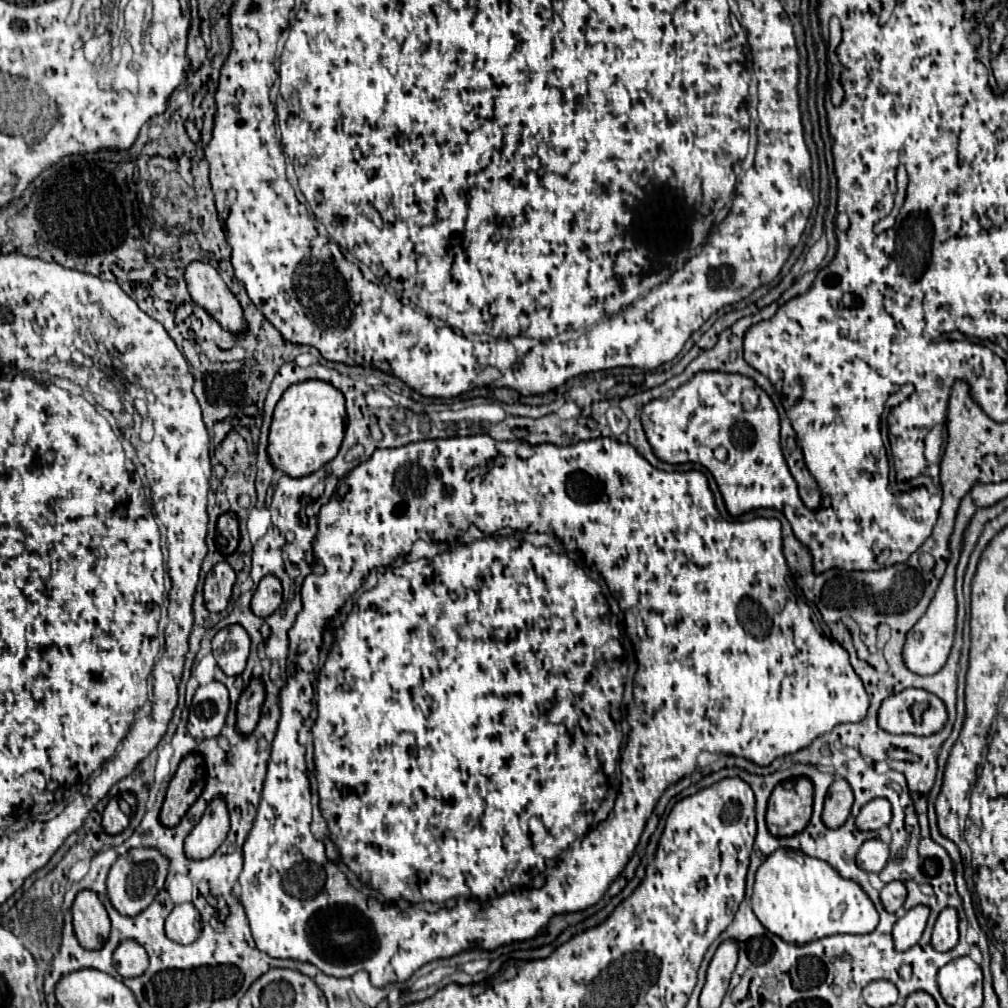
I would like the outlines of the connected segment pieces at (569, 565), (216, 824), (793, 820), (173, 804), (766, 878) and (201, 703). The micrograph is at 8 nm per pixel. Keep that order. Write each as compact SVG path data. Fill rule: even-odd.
M470 435L470 437L448 437L448 439L434 439L434 441L418 441L418 443L408 443L408 445L402 445L402 447L396 447L396 449L376 449L376 451L374 451L374 455L372 455L372 457L370 457L370 459L368 459L368 461L364 461L364 463L360 463L360 465L358 465L358 467L356 467L356 469L354 469L354 471L352 471L352 473L350 473L350 475L348 475L348 477L344 477L344 479L342 479L342 481L340 481L340 483L338 483L338 487L336 487L336 491L334 491L334 495L332 495L332 499L330 499L330 503L326 503L326 505L324 505L324 507L322 507L322 509L320 509L320 515L318 515L318 517L320 517L320 521L318 521L318 537L316 537L316 541L314 541L314 555L316 555L316 559L318 559L318 563L322 563L322 565L324 565L324 573L322 573L322 575L316 575L316 573L312 573L312 575L308 575L308 577L306 577L306 579L304 579L304 585L302 585L302 605L304 605L304 607L302 607L302 613L298 613L298 617L296 617L296 623L294 623L294 625L292 625L292 629L290 629L290 631L288 631L288 637L290 637L290 639L300 639L300 641L302 641L302 643L300 643L300 649L298 649L298 653L296 653L296 667L294 667L294 673L288 673L288 685L286 685L286 687L284 687L284 689L282 689L282 693L280 693L280 709L282 709L282 717L280 717L280 723L278 723L278 731L276 731L276 737L274 737L274 743L272 743L272 755L270 755L270 761L268 761L268 773L266 773L266 781L264 781L264 789L262 789L262 799L260 799L260 805L258 805L258 815L256 815L256 821L254 821L254 827L252 827L252 831L250 831L250 835L248 835L248 839L246 839L246 843L244 843L244 869L242 869L242 873L240 873L240 879L238 879L238 881L240 881L240 885L242 885L242 893L240 893L240 901L242 901L242 905L244 905L244 909L246 909L246 917L248 917L248 921L250 921L250 929L252 929L252 937L254 937L254 941L256 941L256 947L258 947L258 949L260 949L260 951L264 951L264 953L268 953L268 955L270 955L270 957L280 957L280 959L286 959L286 957L290 957L290 959L298 959L298 961L308 961L308 963L312 963L312 965L316 965L316 967L318 967L318 969L322 969L322 971L324 971L324 973L326 973L326 975L334 975L334 977L350 977L350 975L354 975L354 973L356 973L356 971L360 971L360 969L362 969L362 967L364 967L364 969L366 969L366 971L368 971L368 973L370 973L370 981L372 981L372 985L374 985L374 987L384 987L384 985L388 985L388 983L392 983L392 981L406 981L406 979L410 979L410 975L412 975L412 973L414 973L414 971L416 971L416 969L420 969L420 967L422 967L422 965L426 965L426 963L430 963L430 961L434 961L434 959L442 959L442 957L452 957L452 955L458 955L458 953L460 953L460 951L466 951L466 949L474 949L474 947L480 947L480 949L488 949L488 951L492 951L492 949L496 949L496 947L500 947L500 945L504 945L504 943L510 943L510 941L524 941L524 939L532 939L532 937L534 937L534 935L536 935L536 933L538 933L538 931L542 931L542 929L544 929L544 927L546 927L546 925L548 925L548 921L550 921L550 917L552 917L552 915L558 915L558 913L570 913L570 911L582 911L582 909L586 909L586 907L590 907L590 905L594 905L594 903L598 903L598 901L600 901L600 899L602 899L602 895L604 895L604 893L606 893L606 889L608 889L608 885L610 885L610 883L612 883L612 881L614 881L614 879L616 879L616 877L618 877L618 875L620 875L620 871L622 871L622 869L624 869L624 865L626 865L626 863L628 863L628 859L630 859L630 855L632 855L632 851L634 851L634 847L636 847L636 845L638 845L638 839L640 839L640 833L642 833L642 829L644 829L644 825L646 825L646 819L648 819L648 817L650 817L650 815L652 815L652 809L654 809L654 805L656 805L656 801L658 801L658 799L660 799L660 795L662 795L662 793L664 793L664 791L666 791L666 787L668 787L668 785L672 785L672 783L676 783L676 781L680 781L680 779L682 779L682 777L684 777L684 775L690 775L690 773L692 773L692 771L694 771L694 769L696 769L696 755L698 755L698 753L700 753L700 751L702 751L702 749L706 749L706 751L724 751L724 753L728 753L728 755L740 755L740 757L746 757L746 759L750 759L750 761L754 761L754 763L758 763L758 765L770 765L770 763L772 763L772 761L774 761L774 759L776 759L776 757L782 757L782 755L790 755L790 753L796 753L796 751L800 751L800 749L804 749L804 747L808 747L808 745L810 745L810 743L812 743L812 741L814 741L814 739L816 739L816 737L818 737L818 735L824 735L824 733L830 733L830 731L832 731L832 729L834 729L834 727L836 727L836 725L840 725L840 723L858 723L858 721L864 721L864 719L866 719L866 709L868 709L868 705L870 705L870 701L868 701L868 695L866 695L866 691L864 691L864 685L862 685L862 681L860 681L860 677L858 677L858 675L856 675L856 673L854 673L854 669L852 669L852 665L850 665L850 661L848 661L848 653L846 653L846 649L842 649L842 645L838 645L838 641L834 641L834 639L830 639L830 637L828 637L828 639L826 639L826 635L824 635L824 625L822 625L822 621L820 621L820 613L818 613L818 611L816 611L816 609L814 609L814 607L812 607L812 605L808 605L808 603L806 603L806 601L804 601L804 597L802 597L802 593L800 593L800 591L798 591L798 589L796 589L796 587L792 587L792 585L790 585L790 569L788 569L788 563L786 563L786 559L784 559L784 553L782 553L782 531L780 531L780 521L778 521L778 519L762 519L762 517L758 517L758 519L752 519L752 521L746 521L746 522L741 522L741 521L735 521L735 523L733 523L733 522L730 522L730 521L724 521L724 519L722 519L722 517L720 517L720 513L718 513L718 511L716 511L716 505L714 505L714 497L712 497L712 491L710 491L710 487L708 487L708 479L706 479L706 475L704 475L704 473L700 473L700 471L684 471L684 473L678 473L678 471L674 471L674 473L666 473L666 471L660 471L660 469L656 469L656 467L652 467L652 465L650 465L650 463L648 463L648 461L646 461L646 459L644 459L644 457L642 457L642 455L640 455L640 453L638 453L638 451L636 451L636 449L634 449L634 447L632 447L632 445L626 445L626 443L618 443L618 441L614 441L614 439L610 439L610 437L598 437L598 439L592 439L592 441L580 441L580 443L574 443L574 445L568 445L568 447L558 447L558 445L550 445L550 443L544 443L544 445L536 445L536 447L534 447L534 449L532 449L532 447L530 447L530 445L526 445L526 441L502 441L502 443L498 443L498 441L494 441L494 439L492 439L492 437L490 437L490 435ZM502 443L518 443L518 457L514 457L514 453L510 453L510 457L506 457L506 445L502 445ZM462 527L464 527L464 531L466 531L466 530L467 530L467 529L468 529L468 530L467 530L467 531L466 531L466 532L465 532L465 533L464 533L464 535L463 535L463 536L462 536L462 537L461 537L461 540L462 540L462 542L464 542L464 543L471 543L471 542L472 542L472 541L473 541L473 540L477 540L477 539L482 539L482 538L483 538L483 537L484 537L484 534L483 534L483 533L482 533L482 532L481 532L481 531L480 531L480 530L479 530L479 529L482 529L482 531L484 531L484 533L486 533L486 535L494 535L494 533L496 533L496 531L500 531L500 529L502 529L502 530L501 530L501 532L499 532L499 533L498 533L498 537L499 537L499 538L502 538L502 539L504 539L504 541L498 541L498 539L494 539L494 537L488 537L488 539L482 539L482 541L474 541L474 543L472 543L472 545L464 545L464 543L454 543L454 545L452 545L452 547L450 547L450 549L448 549L448 551L442 551L442 553L440 553L440 555L436 555L436 554L438 554L438 553L439 553L439 552L440 552L440 547L439 547L439 548L436 548L436 547L438 547L438 546L435 546L435 545L438 545L438 543L446 543L446 533L450 533L450 537L452 537L452 533L454 533L454 537L456 537L456 535L458 535L458 531L462 531ZM512 529L514 529L514 531L520 531L520 533L525 533L525 537L520 537L520 541L522 541L522 543L518 543L518 541L516 541L516 539L514 539L514 537L510 537L510 535L513 535L513 534L514 534L514 535L515 535L515 536L516 536L516 537L518 537L518 536L517 536L517 534L516 534L516 533L515 533L515 532L514 532L514 531L513 531L513 530L512 530ZM550 535L554 535L554 537L558 537L558 539L560 539L560 541L562 541L562 545L564 545L564 551L566 551L566 553L567 553L567 556L568 556L568 557L569 557L569 559L568 559L568 557L554 557L554 555L552 555L552 553L550 553L550 550L551 550L551 551L552 551L552 552L553 552L553 553L558 553L558 552L560 552L560 551L562 551L562 546L561 546L561 547L560 547L560 545L558 545L558 541L556 541L556 539L554 539L554 537L550 537ZM573 554L576 554L576 555L578 555L578 557L580 557L580 559L584 559L584 563L586 563L586 565L588 565L588 567L590 567L590 569L594 569L594 571L593 571L593 579L594 579L594 580L595 580L595 581L597 581L597 582L598 582L598 584L599 584L599 585L600 585L600 586L601 586L601 588L602 588L602 589L603 589L603 590L607 590L607 588L608 588L608 589L610 589L610 595L612 595L612 597L614 597L614 599L616 599L616 600L612 600L612 601L609 601L609 604L610 604L610 611L608 611L608 601L606 601L606 595L604 595L604 593L602 593L602 591L600 591L600 587L598 587L598 585L596 585L596 583L594 583L594 581L592 581L592 579L590 579L590 577L588 577L588 575L586 575L586 573L584 573L584 569L582 569L582 567L578 567L578 565L576 565L576 563L572 563L572 561L570 561L570 560L576 560L576 561L579 561L579 560L578 560L578 558L577 558L577 556L576 556L576 555L573 555ZM380 563L382 563L382 565L388 565L388 563L393 563L393 565L392 565L392 566L394 566L394 567L398 567L398 569L388 569L388 571L386 571L386 575L382 575L382 577L380 577L380 583L378 583L378 575L379 575L379 574L382 574L382 573L384 573L384 572L385 572L385 567L380 567ZM352 595L354 595L354 596L353 596L353 600L352 600L352 602L353 602L353 603L356 603L356 602L357 602L357 600L358 600L358 603L356 603L356 605L354 605L354 609L352 609L352 613L350 613L350 615L348 615L348 619L346 619L346 623L344 623L344 625L342 625L342 627L340 627L340 629L338 629L338 631L336 631L336 635L334 635L334 643L332 643L332 647L330 647L330 651L328 651L328 661L326 661L326 659L327 659L327 650L325 650L325 647L322 647L322 643L325 643L325 635L332 635L332 633L331 633L331 631L330 631L330 630L327 630L327 631L326 631L326 629L328 629L328 627L330 627L330 621L332 621L332 622L331 622L331 627L332 627L332 628L336 628L336 627L338 627L338 626L339 626L339 620L337 620L337 618L336 618L336 619L334 619L334 620L332 620L332 617L336 617L336 615L338 615L338 609L342 609L342 605L344 605L344 603L346 603L346 601L348 601L348 599L350 599L350 597L352 597ZM620 609L622 609L622 613L624 613L624 623L626 623L626 627L628 627L628 639L630 639L630 643L632 643L632 649L634 649L634 655L636 655L636 661L638 661L638 671L636 671L636 675L634 675L634 699L632 699L632 701L630 701L630 705L628 705L628 723L630 723L630 727L632 727L632 729L630 729L630 733L628 733L628 741L626 741L626 745L624 745L624 751L622 751L622 759L620 759L620 771L622 771L622 779L620 779L620 787L618 787L618 795L616 795L616 805L614 805L614 809L612 809L612 813L610 813L610 817L608 817L608 819L606 819L606 821L602 821L602 823L598 823L598 825L596 825L596 827L594 827L594 829L592 829L592 831L588 831L588 825L590 825L590 823L592 823L592 817L594 817L594 813L596 813L596 811L598 811L598 807L600 807L600 803L602 803L602 799L604 799L604 795L606 795L606 781L612 781L612 779L614 779L614 769L616 769L616 761L618 761L618 749L620 749L620 743L622 743L622 729L620 729L620 717L618 717L618 711L620 711L620 691L624 691L624 677L626 677L626 661L624 661L624 657L626 657L626 651L624 651L624 647L622 647L622 639L620 639L620 629L618 629L618 623L616 623L616 619L614 619L614 615L616 615L616 616L618 616L618 615L619 615L619 612L620 612ZM316 665L318 665L318 669L320 669L320 673L318 673L318 683L316 683L316 697L318 697L318 701L316 701L316 711L318 711L318 715L316 715L316 723L314 723L314 727L312 727L312 726L311 726L311 718L310 718L310 715L312 715L312 713L314 713L314 701L312 701L312 699L314 699L314 679L316 679L316 673L314 673L314 671L316 671ZM304 746L305 746L305 747L306 747L306 753L305 753L305 762L306 762L306 765L307 765L307 766L308 766L308 765L310 765L310 764L311 764L311 765L312 765L312 766L313 766L313 751L314 751L314 763L316 763L316 779L318 779L318 795L317 795L317 792L313 792L313 791L311 791L311 793L310 793L310 779L308 779L308 773L306 773L306 769L304 769ZM330 833L332 833L332 837L334 837L334 841L336 841L336 845L338 845L338 847L340 847L340 853L342 853L342 863L344 863L344 865L346 865L346 867L348 867L348 869L350 869L350 871L354 871L354 873L356 873L356 875L358 875L358 877L360 877L360 881L362 881L362 883L364 883L364 885L368 885L368 887L372 887L372 889L378 889L378 891L380 891L380 893L382 893L382 895L384 895L384 897L386 897L386 901L390 901L390 903L380 903L380 901L376 901L376 899L374 899L374 897L366 897L366 895L364 895L364 893L362 893L362 891L360 891L360 889L356 889L356 887L354 887L354 885L352 885L352 883L350 883L350 881L348 881L348 879L346 879L346 875L344 875L344 871L342 871L342 869L340 869L340 867L338 867L338 863L334 863L334 861L335 861L335 860L336 860L336 857L339 857L339 851L338 851L338 849L337 849L337 847L336 847L336 845L335 845L335 843L334 843L334 842L333 842L333 841L332 841L332 840L331 840L331 837L330 837ZM324 844L325 844L325 847L326 847L326 849L327 849L327 848L329 848L329 850L330 850L330 852L329 852L329 853L327 853L327 852L326 852L326 853L324 853ZM554 857L558 857L558 859L560 859L560 861L558 861L558 865L556 865L556 867L554 867L554 869L552 869L552 871L548 871L548 873L546 873L546 883L544 883L544 885L542 885L542 887L538 887L538 889L536 889L536 887L532 887L532 885L530 885L530 881L532 881L532 879L534 879L534 875L536 875L536 873L540 873L540 871L544 871L544 865L546 865L546 861L548 861L548 859L554 859ZM400 897L404 897L404 899L406 899L406 901L410 901L410 903L422 903L422 901L434 901L434 903L444 903L444 901L448 901L448 899L452 899L452 897L458 897L458 899L456 899L456 903L454 903L454 905L452 905L452 907L440 907L440 909L438 909L438 911L426 911L426 909L422 909L422 907L416 907L416 905L408 905L408 907L404 907L404 909L402 909L402 907L400 907L400 905L398 905L398 903L394 903L394 901L398 901L398 899L400 899Z
M216 797L204 811L202 819L196 823L192 833L184 841L184 851L190 859L210 857L218 845L226 839L230 831L230 815L226 809L226 801Z
M796 777L792 789L776 785L768 801L766 823L774 837L788 837L800 833L810 817L814 803L814 785L808 777Z
M188 753L176 775L170 781L166 799L164 799L164 809L160 811L160 823L166 827L174 827L178 825L178 821L186 815L186 811L190 809L190 805L200 797L202 789L204 789L204 779L198 779L196 769L202 763L202 755L200 753Z
M776 849L772 855L766 857L766 861L756 871L756 883L752 893L752 909L760 923L774 935L782 937L788 943L804 945L808 941L836 935L836 933L870 933L878 925L878 911L874 903L870 901L868 893L850 879L844 879L830 863L816 859L816 857L804 857L804 863L798 863L794 857L788 855L786 849ZM842 907L840 913L836 909Z
M220 681L198 687L190 705L188 731L192 737L218 737L230 709L228 689Z

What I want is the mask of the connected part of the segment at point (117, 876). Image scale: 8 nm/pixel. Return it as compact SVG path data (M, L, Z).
M150 847L130 849L122 857L118 857L116 863L112 865L110 873L108 873L108 883L106 883L112 905L122 915L130 915L130 917L138 915L140 911L144 911L154 901L158 891L164 887L164 881L166 881L166 875L168 875L168 867L170 867L168 857L162 855L158 849L150 849Z

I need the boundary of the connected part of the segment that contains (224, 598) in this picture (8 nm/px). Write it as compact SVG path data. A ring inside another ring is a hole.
M226 561L216 563L204 583L204 601L206 601L208 611L220 613L226 609L234 583L236 583L234 569Z

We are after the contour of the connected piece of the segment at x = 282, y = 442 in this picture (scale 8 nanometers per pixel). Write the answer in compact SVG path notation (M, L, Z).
M318 379L292 385L274 409L270 425L268 455L276 469L282 469L290 477L304 477L328 461L332 461L342 445L346 429L346 399L334 385Z

